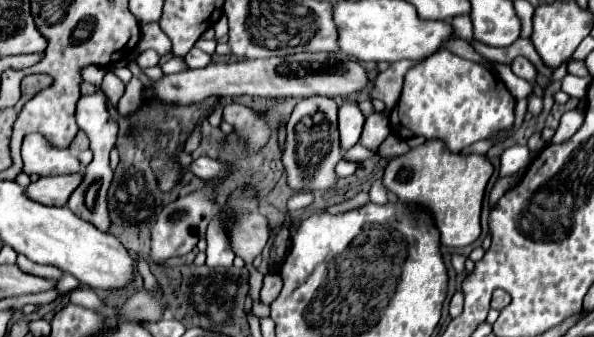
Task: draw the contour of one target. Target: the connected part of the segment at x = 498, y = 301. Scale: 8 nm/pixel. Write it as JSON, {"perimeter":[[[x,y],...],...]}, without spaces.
{"perimeter":[[[497,289],[497,291],[493,293],[493,299],[491,299],[490,306],[493,309],[502,310],[510,303],[510,301],[511,297],[507,291],[503,291],[503,289]]]}

